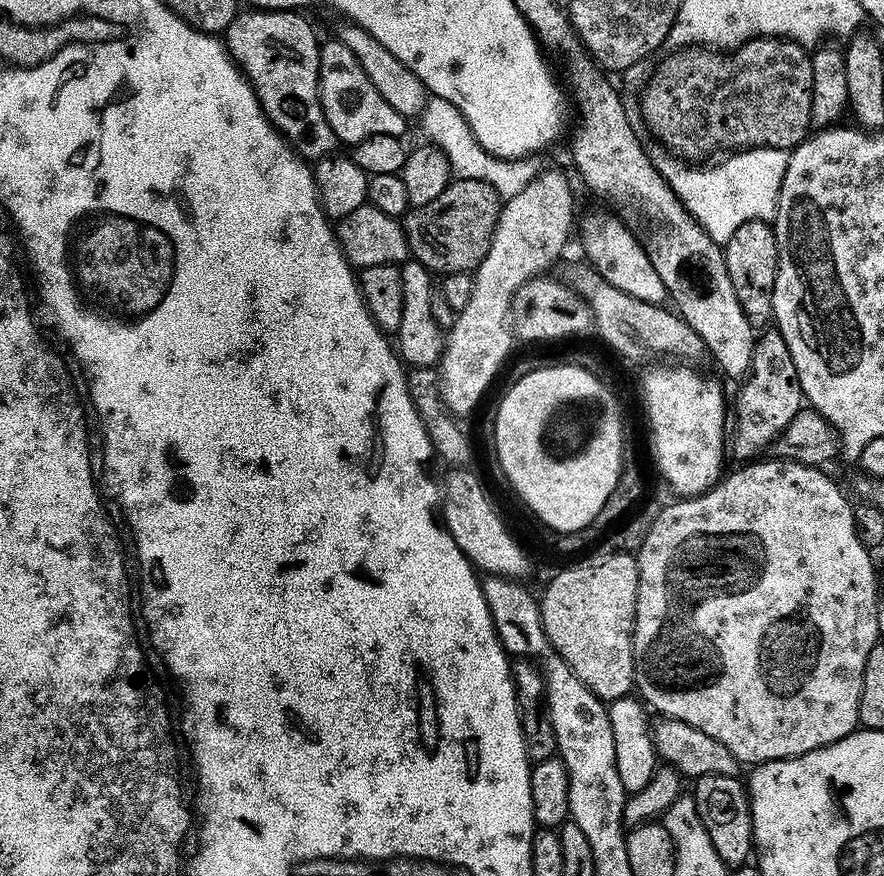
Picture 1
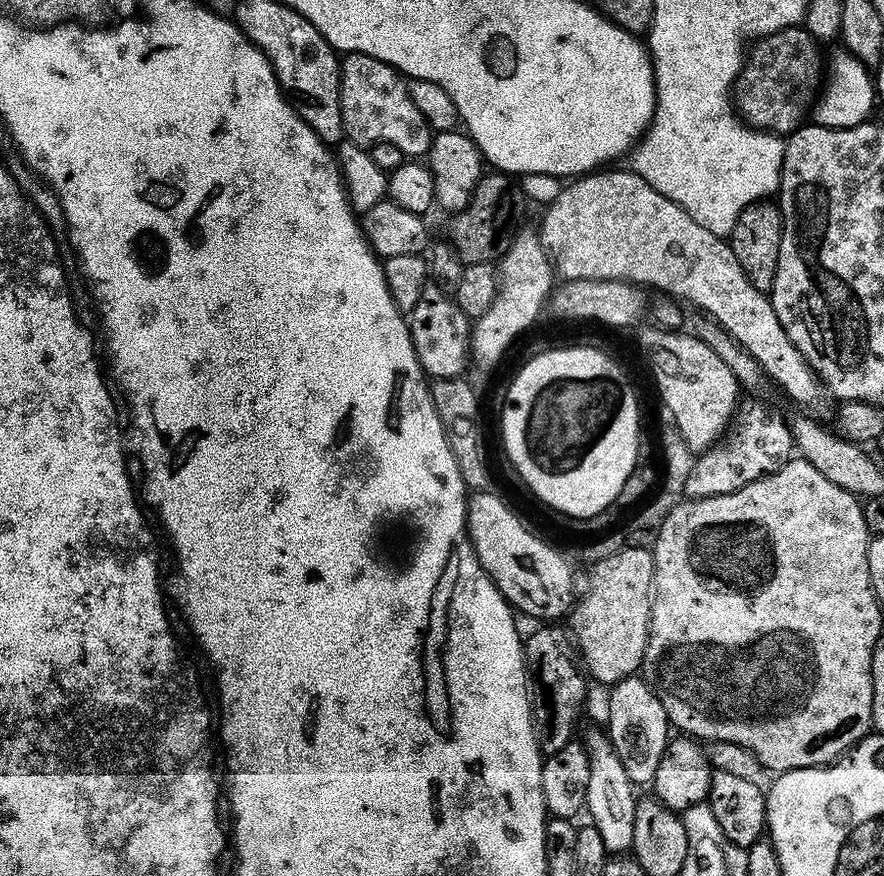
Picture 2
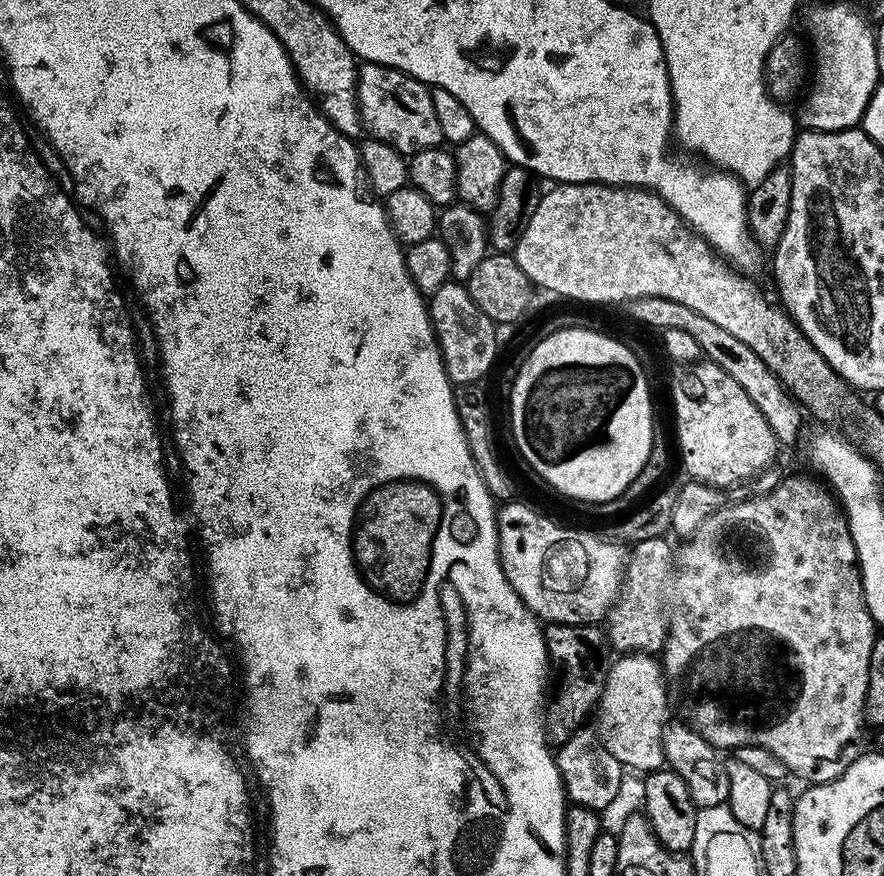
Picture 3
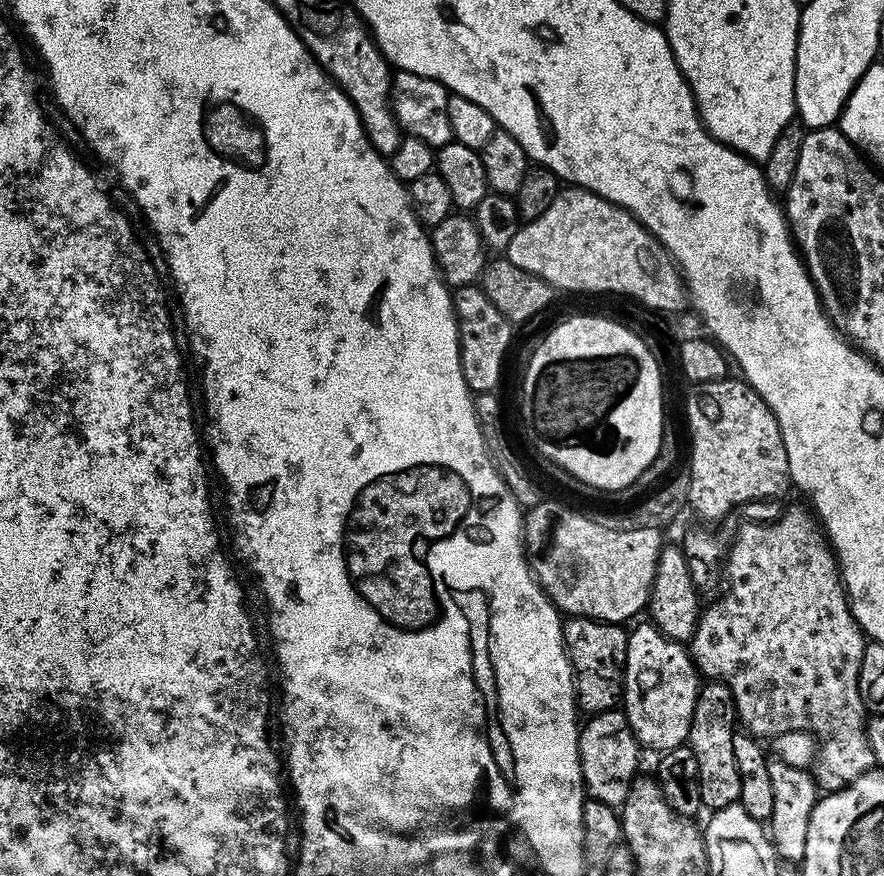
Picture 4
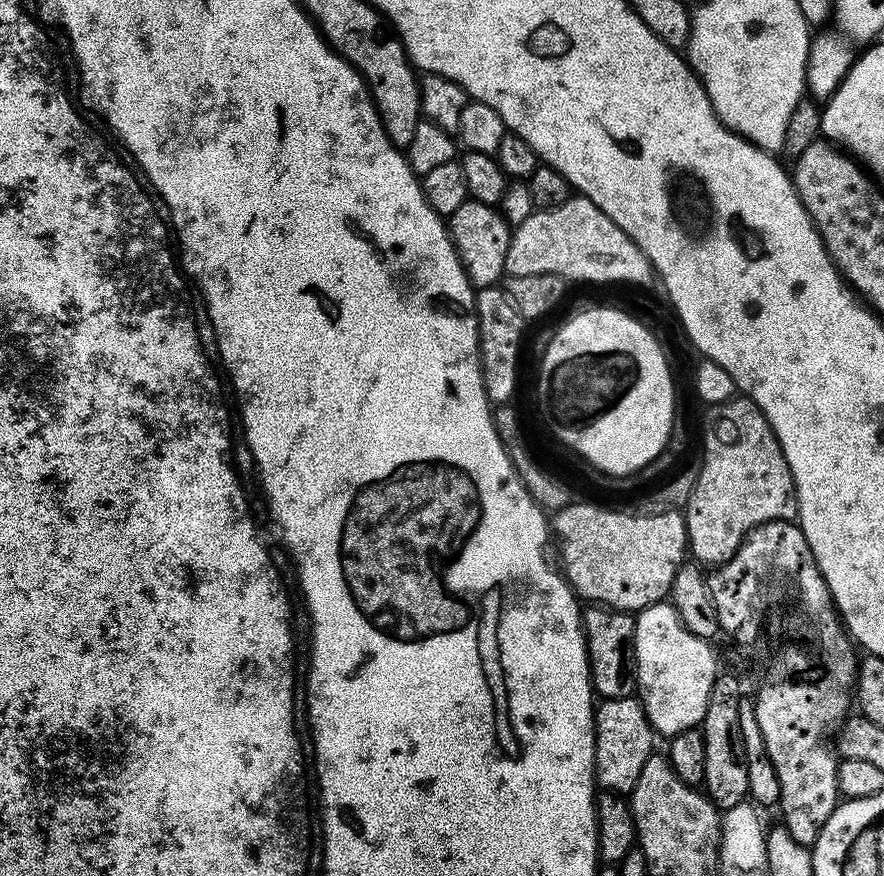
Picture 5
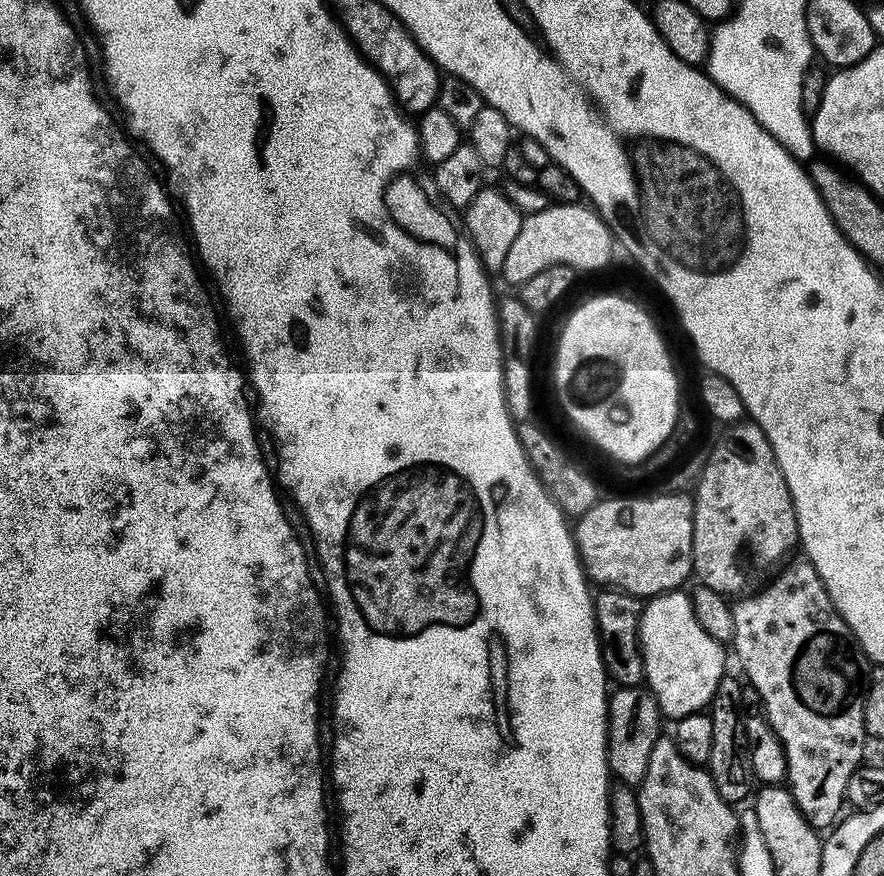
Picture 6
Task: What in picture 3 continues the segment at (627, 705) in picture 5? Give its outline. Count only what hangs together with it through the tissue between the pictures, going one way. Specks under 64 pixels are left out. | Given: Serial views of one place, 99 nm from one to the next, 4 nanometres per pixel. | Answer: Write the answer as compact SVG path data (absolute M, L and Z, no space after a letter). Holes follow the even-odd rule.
M581 726L571 733L572 736L560 752L555 753L556 765L564 783L564 795L572 804L583 808L601 810L608 808L620 792L620 775L626 772L625 765L613 754L611 747L592 729L592 726Z

